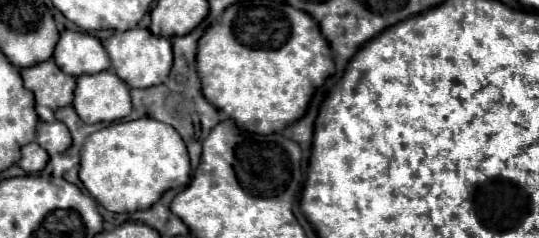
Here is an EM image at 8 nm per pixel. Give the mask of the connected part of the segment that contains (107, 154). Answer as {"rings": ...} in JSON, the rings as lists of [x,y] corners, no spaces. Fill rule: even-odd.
{"rings":[[[151,117],[107,125],[89,135],[81,149],[79,179],[97,203],[111,213],[149,209],[167,189],[187,185],[189,173],[189,155],[179,133]]]}

